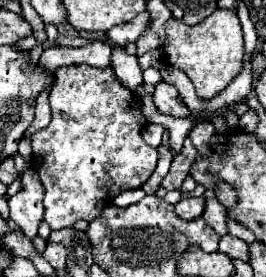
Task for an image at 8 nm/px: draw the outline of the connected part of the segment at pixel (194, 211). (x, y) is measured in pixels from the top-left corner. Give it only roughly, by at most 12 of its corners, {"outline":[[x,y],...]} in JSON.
{"outline":[[204,198],[180,200],[174,208],[182,220],[202,216]]}

